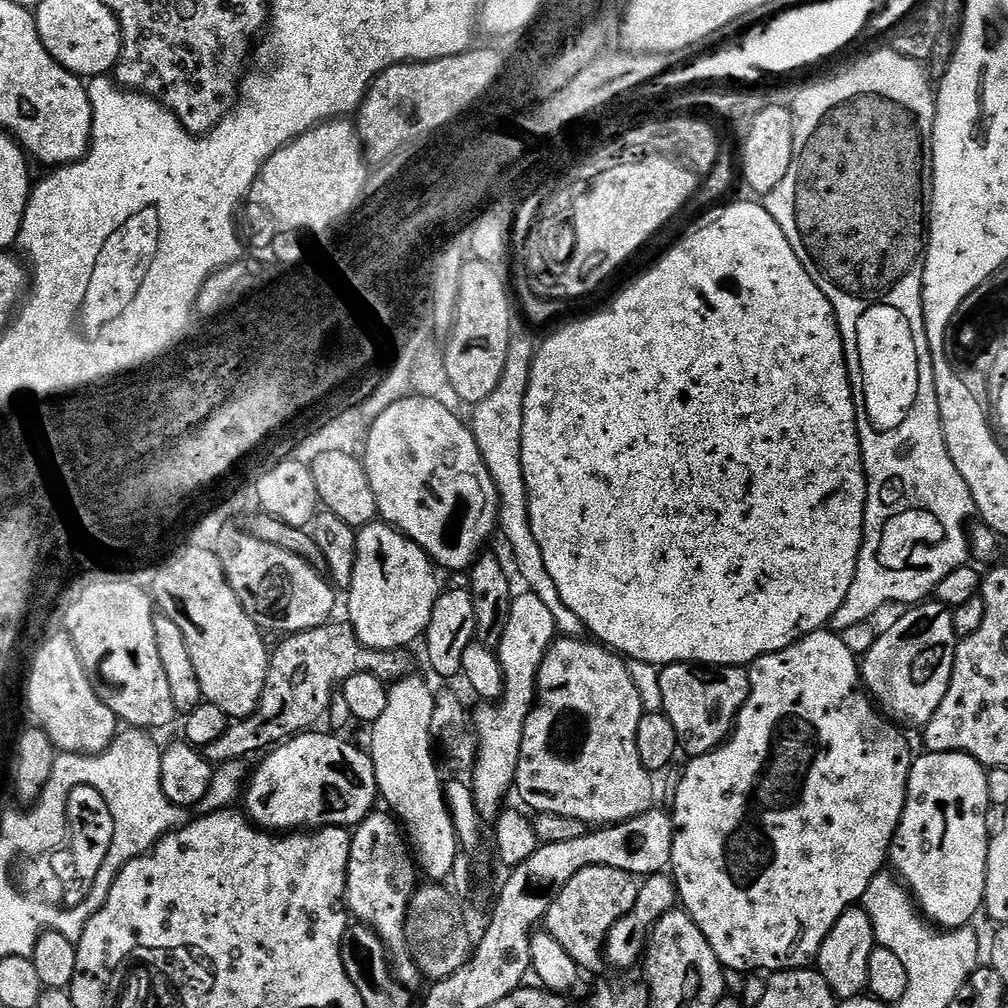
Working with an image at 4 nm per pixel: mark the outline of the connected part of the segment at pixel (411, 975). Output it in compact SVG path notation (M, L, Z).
M373 811L361 824L355 825L352 832L346 908L359 923L368 925L380 935L394 961L400 983L413 986L422 980L422 973L408 947L408 911L418 887L418 869L396 816L380 811Z

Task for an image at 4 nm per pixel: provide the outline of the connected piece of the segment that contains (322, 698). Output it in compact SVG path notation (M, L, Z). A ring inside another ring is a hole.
M336 623L294 632L281 639L284 641L271 653L265 689L257 709L248 717L229 723L222 738L206 745L209 764L247 761L255 752L267 753L284 741L315 729L319 725L316 723L327 717L333 696L354 674L374 674L374 678L391 686L413 671L411 651L371 648L362 643L351 623Z

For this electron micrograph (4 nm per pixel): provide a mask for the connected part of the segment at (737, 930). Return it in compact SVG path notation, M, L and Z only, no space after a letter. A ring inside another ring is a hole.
M835 631L812 632L788 648L759 656L752 661L747 674L750 689L748 701L736 718L731 736L705 756L691 757L687 761L688 769L675 785L676 798L670 805L674 826L670 876L683 911L688 912L690 918L694 918L698 930L706 934L706 942L714 946L714 954L718 954L725 969L732 971L733 968L743 974L775 974L809 967L819 957L822 942L826 934L830 934L834 922L838 922L838 918L842 918L849 908L859 905L874 876L885 871L890 860L892 839L906 806L908 775L912 769L914 752L908 749L908 740L903 736L905 733L893 721L881 715L869 693L862 687L862 668L858 656L850 652L842 636Z

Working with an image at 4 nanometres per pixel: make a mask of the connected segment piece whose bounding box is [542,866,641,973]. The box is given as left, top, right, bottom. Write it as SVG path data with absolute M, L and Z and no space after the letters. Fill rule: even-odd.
M586 866L586 870L578 870L578 874L562 886L543 918L543 927L581 970L596 972L606 964L605 944L611 927L634 910L640 888L641 881L626 870L614 870L614 866Z

